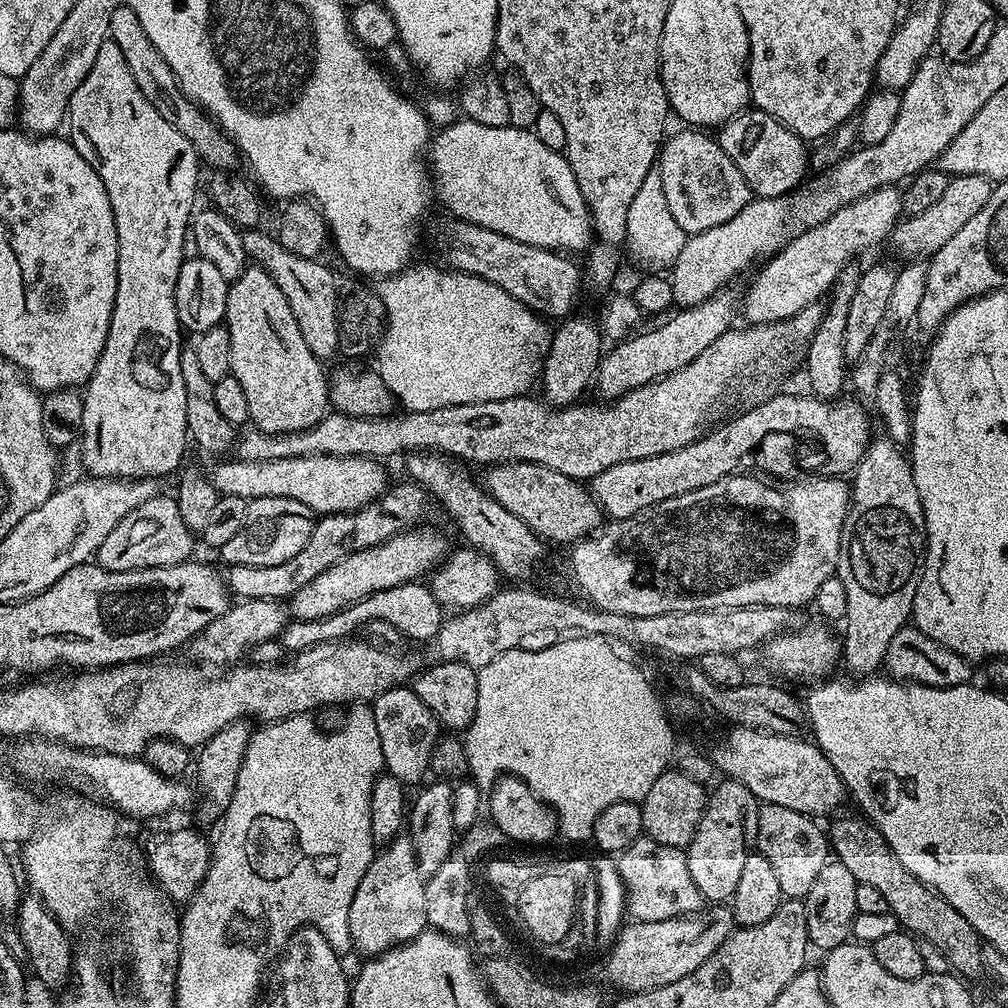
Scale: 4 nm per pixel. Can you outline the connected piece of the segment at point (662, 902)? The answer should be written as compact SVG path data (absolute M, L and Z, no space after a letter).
M641 834L629 848L625 848L615 857L615 861L627 896L626 912L633 921L662 922L679 916L691 916L701 911L702 897L698 886L694 886L694 878L690 878L685 849L662 846L662 842L654 842L649 836Z

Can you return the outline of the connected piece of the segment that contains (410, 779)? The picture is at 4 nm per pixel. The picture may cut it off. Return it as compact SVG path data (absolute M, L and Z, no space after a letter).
M397 686L378 694L370 707L374 714L374 726L378 726L378 738L382 741L382 758L387 775L398 778L405 786L419 785L432 763L432 747L442 736L440 721L424 705L422 698L418 698L415 690L408 686Z

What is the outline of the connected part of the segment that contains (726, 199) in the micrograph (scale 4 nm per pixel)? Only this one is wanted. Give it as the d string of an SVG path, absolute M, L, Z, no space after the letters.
M688 126L683 129L685 132L676 132L667 137L660 145L658 157L658 170L662 174L662 191L666 193L666 202L670 205L670 214L674 214L674 222L682 226L686 234L693 232L705 232L714 230L714 226L722 226L724 222L730 222L738 210L742 210L753 199L753 193L748 188L746 178L716 138L713 138L707 131L697 130Z

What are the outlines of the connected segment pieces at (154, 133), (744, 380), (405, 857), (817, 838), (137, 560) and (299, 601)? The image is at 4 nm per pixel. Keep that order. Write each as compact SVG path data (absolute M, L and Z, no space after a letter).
M110 39L104 40L102 46L98 46L98 58L94 58L94 66L90 66L90 74L74 90L74 94L68 103L68 114L66 117L67 139L72 145L94 166L98 178L102 178L102 186L106 186L106 194L110 194L110 206L114 210L114 226L118 230L118 290L114 298L114 310L110 318L110 330L106 334L106 346L102 346L102 354L98 358L98 366L94 374L88 380L83 389L84 409L82 410L82 445L80 456L84 459L84 468L89 477L102 480L151 480L168 476L184 460L184 451L190 448L190 437L188 434L188 423L186 422L186 386L182 386L182 362L180 361L180 350L182 347L182 329L178 310L176 309L176 287L178 286L178 270L186 259L184 244L186 248L186 237L190 232L190 217L193 215L196 204L196 187L200 184L200 168L202 161L197 156L194 146L185 138L178 129L170 126L142 90L138 90L138 82L134 82L134 74L130 74L130 66L126 66L126 58L118 46Z
M815 303L806 306L804 310L799 310L784 321L775 321L772 324L748 324L743 326L744 328L733 327L722 334L716 342L712 342L706 350L702 351L702 354L698 354L689 365L682 366L677 372L670 373L660 380L650 381L641 388L630 389L619 399L613 399L607 405L609 408L591 408L588 404L582 404L584 402L577 403L575 406L551 407L539 399L531 400L531 395L525 394L501 400L475 400L458 406L438 406L421 412L404 410L399 413L401 416L389 414L358 418L343 416L342 413L333 411L306 430L286 434L248 430L245 436L243 433L239 437L234 452L241 460L274 462L278 458L299 456L385 458L384 456L396 456L399 452L411 454L417 450L427 450L445 454L469 465L516 464L519 460L525 460L531 464L550 466L575 480L590 482L598 474L602 474L602 470L610 470L610 466L618 466L622 462L630 462L638 458L666 454L687 444L693 444L713 426L719 425L733 411L731 408L736 403L744 404L740 406L757 405L777 395L781 391L780 383L783 382L784 375L796 364L796 355L799 352L801 355L805 351L808 341L818 330L824 311L825 309L819 303Z
M401 834L373 855L366 874L362 874L362 882L358 882L358 890L354 890L354 902L350 902L348 915L352 947L357 953L361 952L361 957L380 956L389 948L397 948L399 944L410 942L425 932L428 928L428 919L426 918L424 882L425 877L416 861L416 851L412 845L411 836Z
M760 804L754 848L772 865L784 898L807 896L810 886L814 886L814 878L818 878L822 866L828 864L830 859L828 838L825 829L819 828L816 824L819 823L813 817L798 810L786 810L786 806Z
M157 495L151 500L142 502L126 518L106 534L106 542L96 551L95 563L111 572L142 570L143 568L161 568L185 563L192 552L193 533L182 522L175 499L171 495Z
M417 526L400 532L394 538L361 552L351 552L330 570L322 570L314 582L306 582L302 590L290 597L290 612L298 620L322 620L352 603L366 599L376 591L390 590L399 584L419 581L423 572L431 573L447 553L445 540L428 526Z

